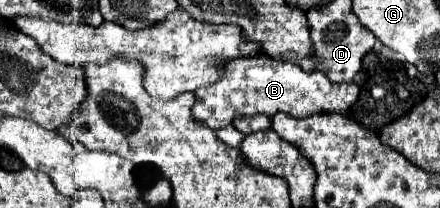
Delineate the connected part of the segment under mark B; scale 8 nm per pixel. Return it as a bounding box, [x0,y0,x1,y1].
[192,55,360,129]

